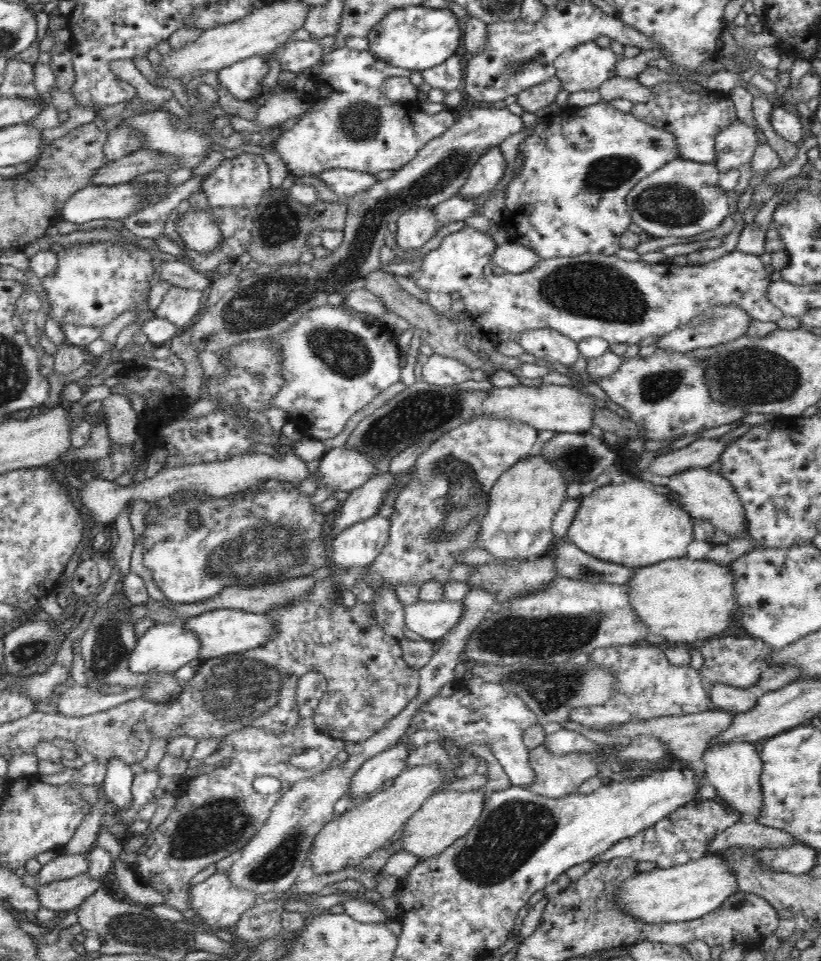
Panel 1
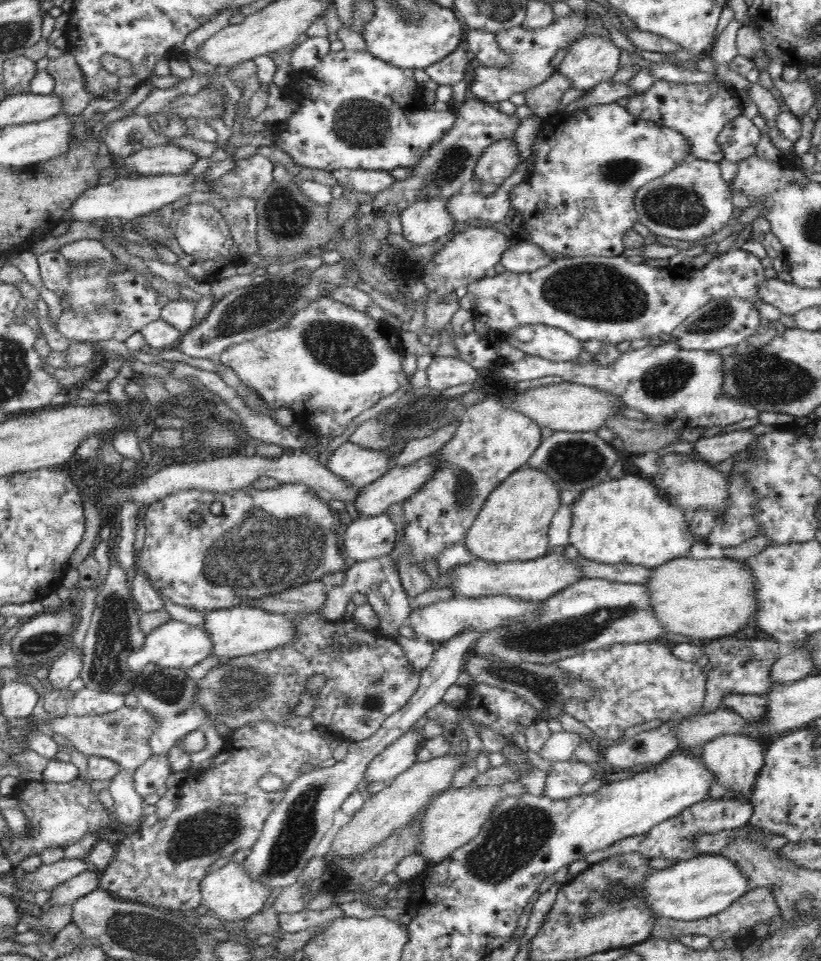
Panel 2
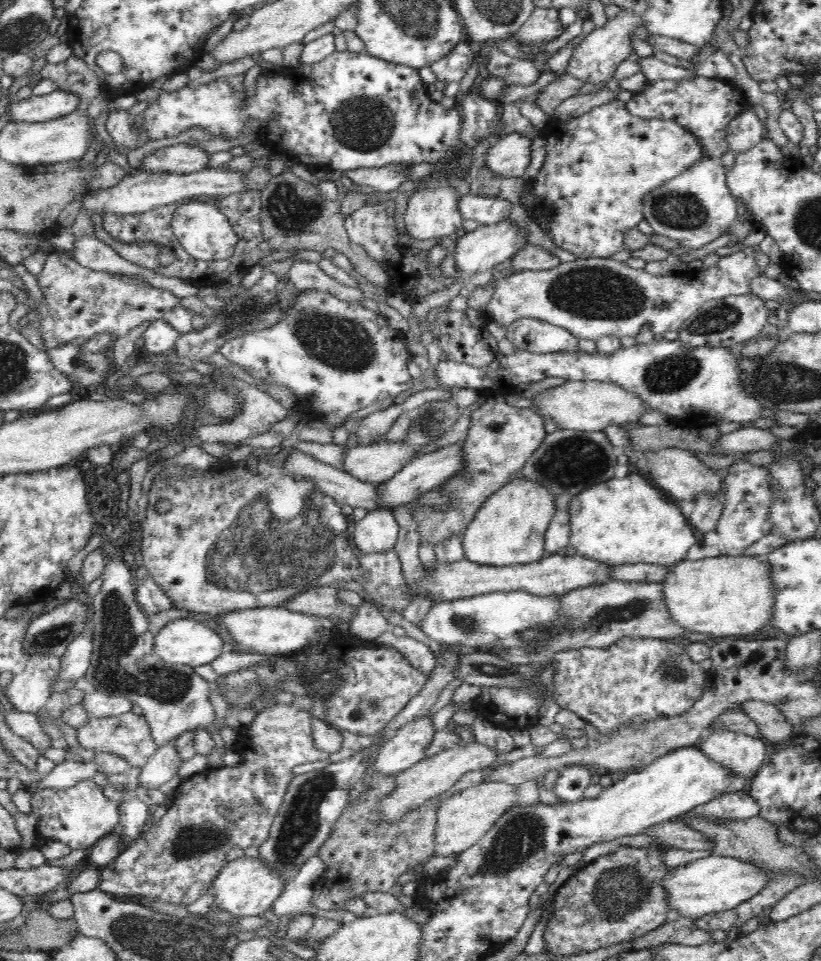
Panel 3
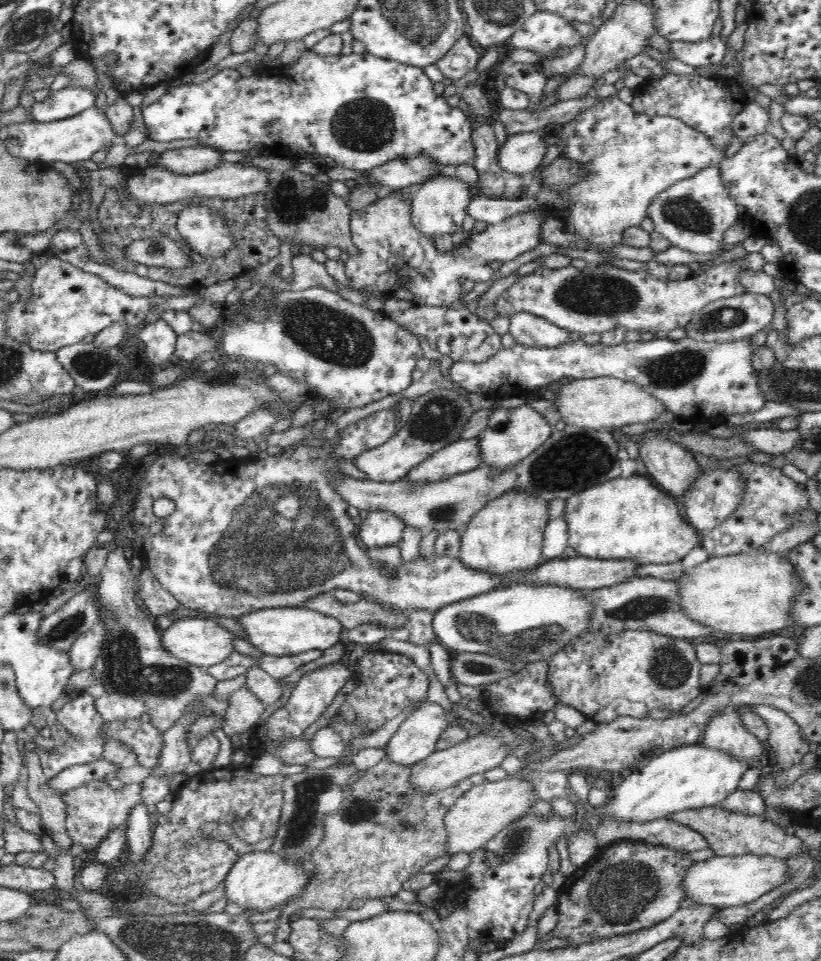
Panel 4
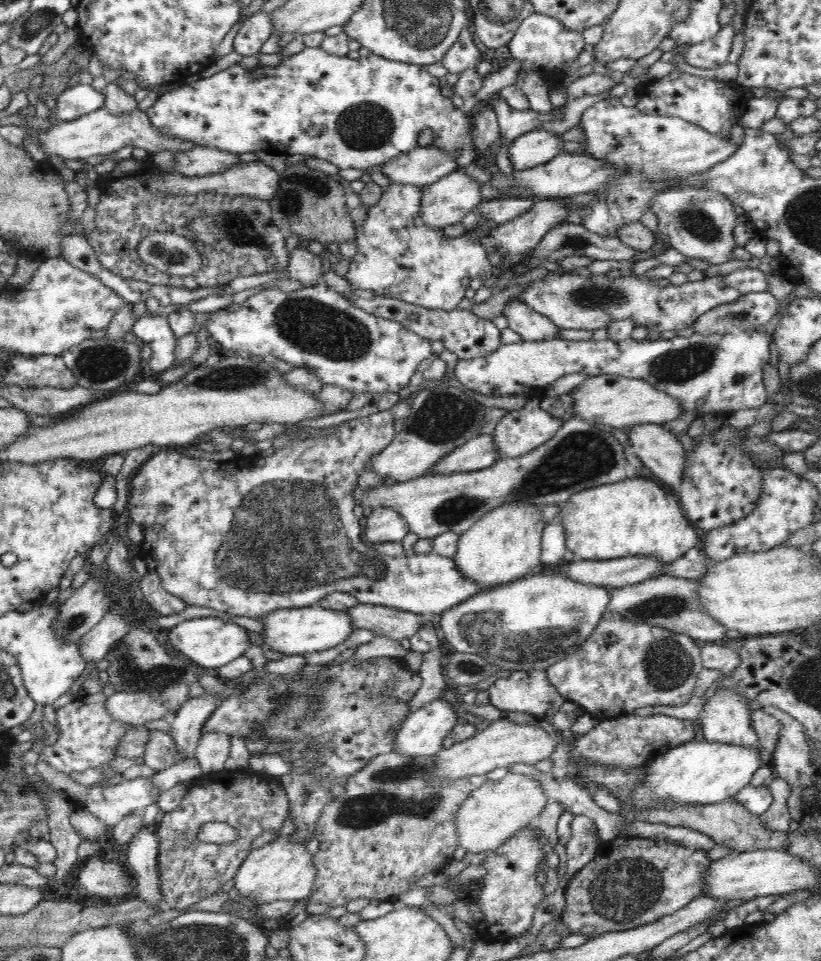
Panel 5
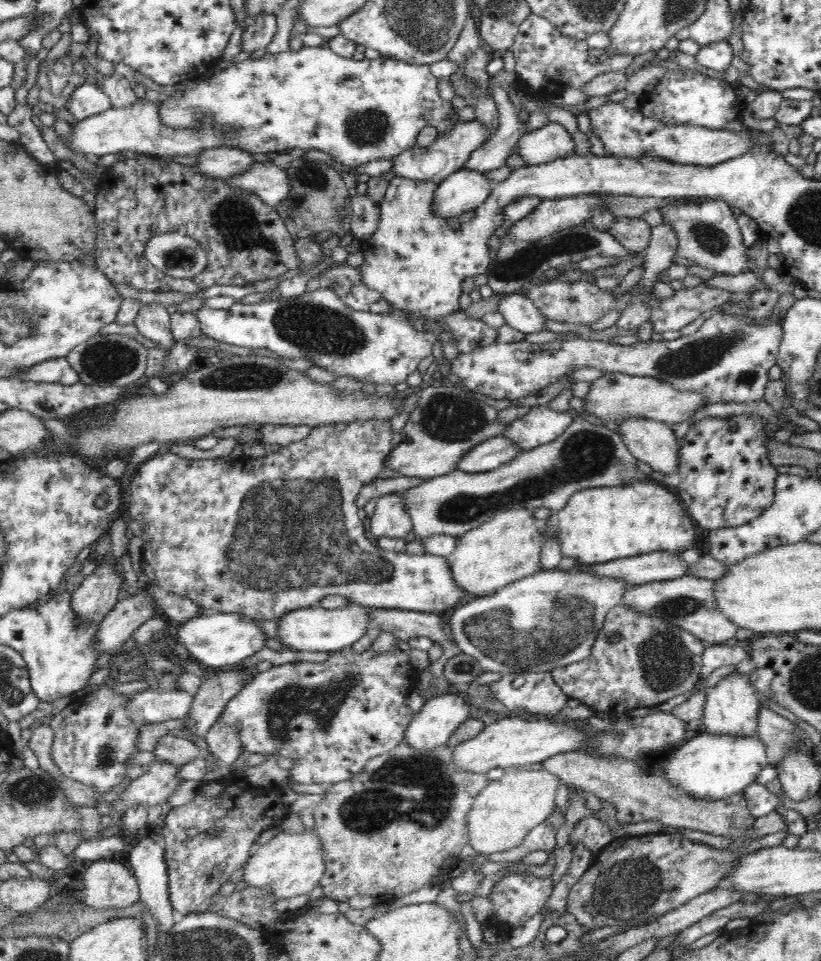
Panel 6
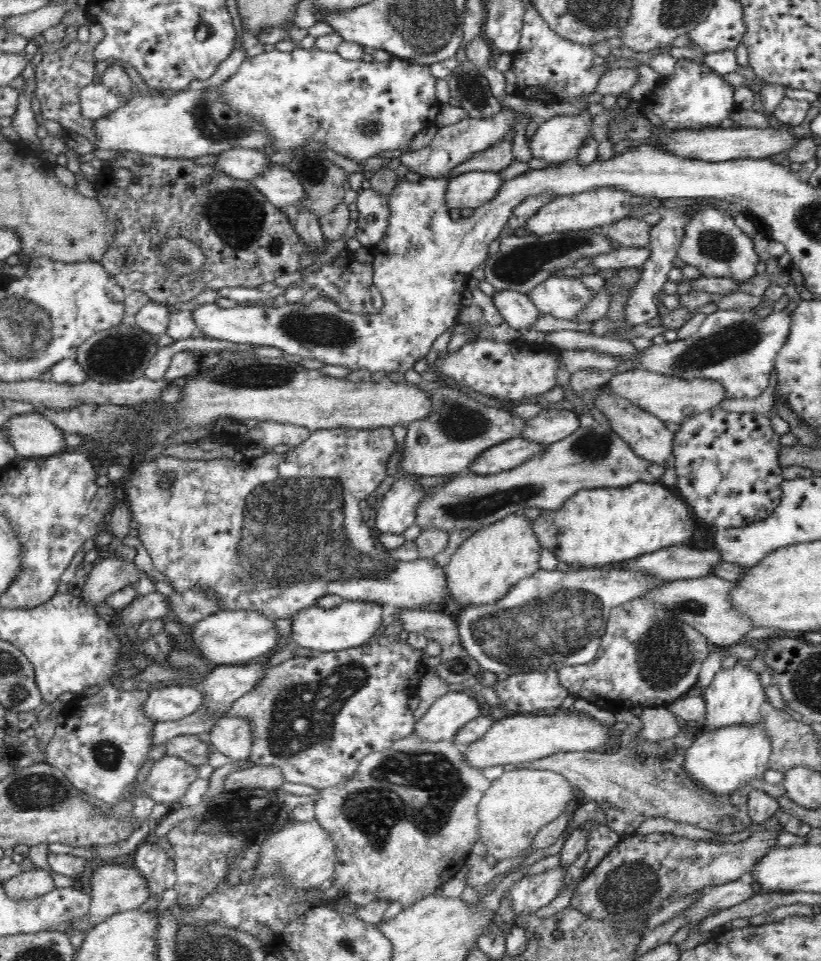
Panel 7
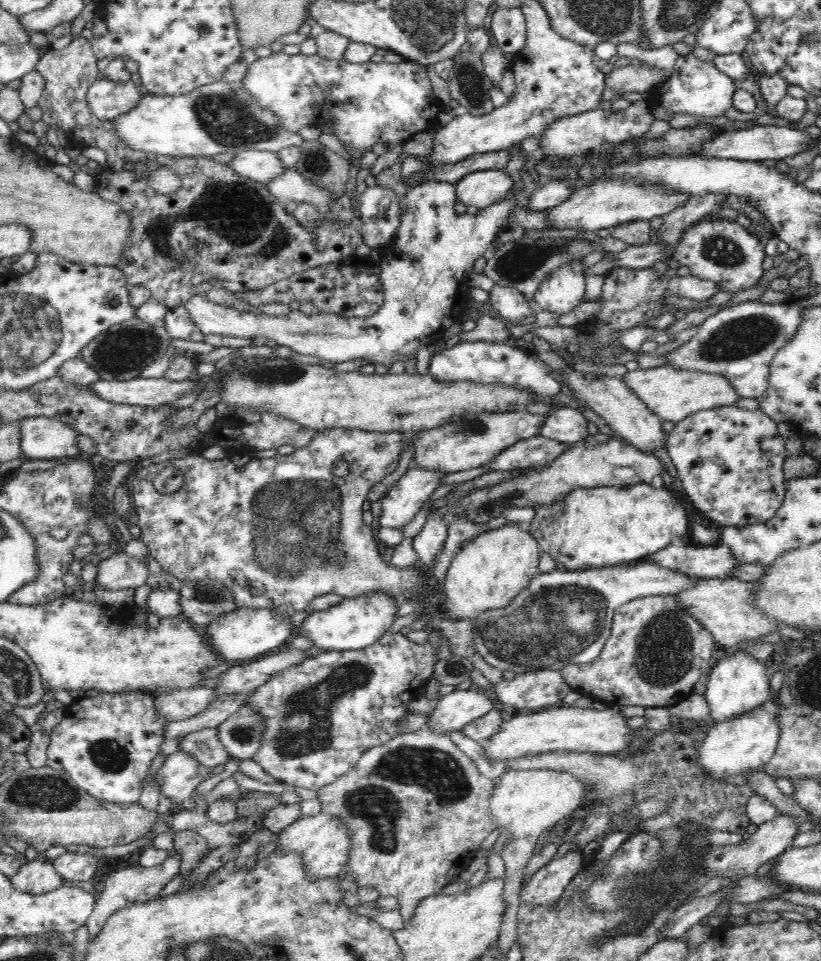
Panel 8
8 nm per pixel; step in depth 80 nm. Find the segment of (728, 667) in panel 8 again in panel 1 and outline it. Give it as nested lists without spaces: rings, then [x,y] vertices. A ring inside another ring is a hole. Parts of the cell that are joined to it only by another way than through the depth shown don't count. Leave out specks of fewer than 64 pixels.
[[[753,742],[714,744],[712,748],[707,748],[704,752],[703,762],[708,784],[712,784],[716,789],[716,799],[722,804],[731,806],[738,814],[744,816],[742,820],[755,820],[762,808],[760,780],[763,762]]]

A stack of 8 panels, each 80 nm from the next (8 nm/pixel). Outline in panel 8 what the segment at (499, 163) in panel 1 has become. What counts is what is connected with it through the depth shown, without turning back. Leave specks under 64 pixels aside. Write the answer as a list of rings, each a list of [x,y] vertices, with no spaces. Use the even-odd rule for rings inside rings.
[[[647,100],[634,102],[626,110],[621,112],[606,112],[606,110],[592,110],[576,116],[566,116],[560,120],[554,120],[542,138],[540,138],[540,150],[546,157],[558,157],[568,159],[572,156],[586,155],[589,152],[598,150],[604,143],[614,143],[616,146],[623,141],[642,137],[650,130],[655,119],[652,114],[652,106]]]

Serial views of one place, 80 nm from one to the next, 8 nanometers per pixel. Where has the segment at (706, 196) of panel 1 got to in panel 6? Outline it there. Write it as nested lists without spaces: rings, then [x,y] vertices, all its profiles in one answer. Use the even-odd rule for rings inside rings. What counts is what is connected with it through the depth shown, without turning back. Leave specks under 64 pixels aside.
[[[670,197],[668,210],[662,208],[664,223],[676,229],[677,256],[688,258],[694,264],[708,268],[718,274],[735,275],[747,271],[748,247],[742,243],[742,233],[731,207],[721,198]]]

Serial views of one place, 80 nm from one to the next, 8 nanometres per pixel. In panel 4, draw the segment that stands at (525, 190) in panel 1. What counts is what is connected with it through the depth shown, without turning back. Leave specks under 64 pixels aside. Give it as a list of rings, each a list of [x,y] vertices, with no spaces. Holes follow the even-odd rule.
[[[618,95],[598,100],[592,108],[578,114],[574,120],[564,124],[557,132],[556,145],[563,151],[559,158],[570,159],[585,170],[585,177],[567,189],[560,189],[558,194],[568,202],[568,218],[557,212],[564,222],[566,231],[575,232],[587,244],[587,250],[598,248],[614,248],[622,243],[624,231],[632,226],[640,226],[648,217],[650,201],[659,192],[683,178],[694,176],[701,168],[711,164],[720,164],[726,159],[725,152],[720,151],[710,143],[706,135],[684,125],[682,120],[670,116],[647,116],[636,113]]]

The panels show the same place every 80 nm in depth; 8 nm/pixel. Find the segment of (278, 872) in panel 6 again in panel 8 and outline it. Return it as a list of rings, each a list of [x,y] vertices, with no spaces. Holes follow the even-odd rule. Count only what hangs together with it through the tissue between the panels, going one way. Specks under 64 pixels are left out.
[[[318,812],[316,816],[300,818],[283,828],[276,845],[284,852],[299,852],[301,854],[303,869],[308,880],[332,878],[332,876],[337,876],[348,860],[350,833],[339,818]]]

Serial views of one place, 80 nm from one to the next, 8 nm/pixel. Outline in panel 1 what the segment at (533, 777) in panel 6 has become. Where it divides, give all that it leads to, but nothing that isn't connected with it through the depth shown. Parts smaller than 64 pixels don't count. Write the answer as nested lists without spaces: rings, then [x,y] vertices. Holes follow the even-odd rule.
[[[437,790],[422,806],[403,824],[398,840],[402,840],[402,851],[410,852],[420,858],[432,858],[445,848],[466,836],[471,826],[479,820],[488,794],[481,790]]]

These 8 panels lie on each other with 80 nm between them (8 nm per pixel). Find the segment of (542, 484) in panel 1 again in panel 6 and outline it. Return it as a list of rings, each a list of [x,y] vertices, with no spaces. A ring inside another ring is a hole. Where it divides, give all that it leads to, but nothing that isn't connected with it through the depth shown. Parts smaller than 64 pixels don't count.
[[[517,508],[507,511],[497,512],[492,520],[484,521],[479,527],[465,532],[457,537],[454,553],[447,557],[452,572],[452,577],[456,584],[465,590],[467,600],[482,598],[498,592],[500,588],[508,586],[516,580],[531,576],[541,570],[541,548],[544,542],[542,526],[534,520],[534,515],[530,509]]]

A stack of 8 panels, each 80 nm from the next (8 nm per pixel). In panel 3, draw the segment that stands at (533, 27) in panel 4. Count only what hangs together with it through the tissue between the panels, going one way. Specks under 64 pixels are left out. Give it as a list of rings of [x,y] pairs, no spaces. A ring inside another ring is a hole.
[[[535,6],[528,20],[514,33],[514,37],[526,43],[547,44],[560,36],[565,28],[556,9]]]

